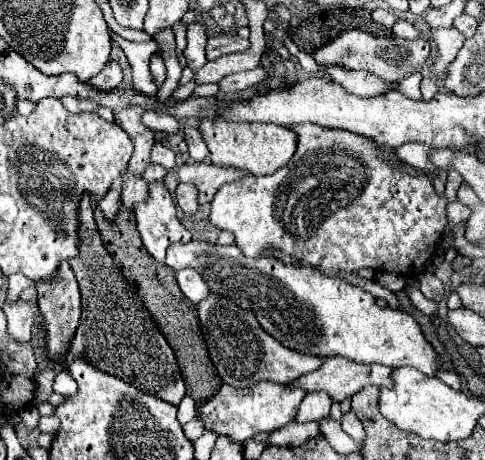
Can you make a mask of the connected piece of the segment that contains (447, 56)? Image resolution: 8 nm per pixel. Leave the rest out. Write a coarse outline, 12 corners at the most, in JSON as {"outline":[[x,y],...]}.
{"outline":[[455,27],[431,29],[437,57],[431,79],[447,77],[465,37]]}

